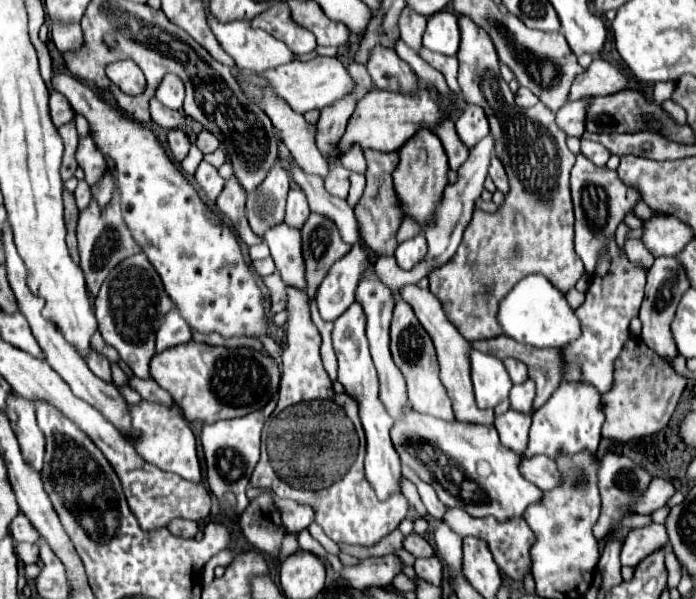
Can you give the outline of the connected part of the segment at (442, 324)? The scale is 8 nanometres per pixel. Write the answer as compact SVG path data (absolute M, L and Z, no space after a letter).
M406 285L398 291L398 299L406 301L418 321L422 323L422 327L428 331L428 335L434 341L436 353L438 353L438 361L440 361L440 379L446 385L448 397L452 401L452 409L456 411L456 419L462 423L474 423L474 425L486 425L492 427L494 425L494 411L492 409L480 409L474 403L474 393L472 393L472 381L470 381L470 361L468 361L468 351L470 351L470 343L458 333L458 329L448 321L442 303L428 291L428 289L420 289L416 285Z

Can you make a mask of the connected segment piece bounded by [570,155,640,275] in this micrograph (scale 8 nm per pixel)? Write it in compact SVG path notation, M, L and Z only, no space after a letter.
M584 155L576 157L576 165L570 175L570 189L572 189L572 203L574 203L574 249L578 257L584 261L586 273L592 275L598 259L608 247L608 241L616 235L616 227L622 223L624 215L630 213L630 209L638 203L638 191L624 185L616 171L610 171L606 167L596 167L592 161L588 161Z

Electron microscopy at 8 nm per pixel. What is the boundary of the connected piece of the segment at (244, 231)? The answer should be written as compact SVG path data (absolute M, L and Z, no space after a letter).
M234 177L228 179L224 191L220 193L220 197L216 201L216 209L230 221L230 225L234 227L234 231L238 233L242 243L246 243L246 245L264 243L262 237L258 237L250 231L250 225L248 225L246 213L244 213L244 203L246 203L246 193L242 191L240 183Z

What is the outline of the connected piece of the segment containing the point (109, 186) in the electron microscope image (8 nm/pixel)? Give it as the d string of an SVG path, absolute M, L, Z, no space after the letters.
M106 175L106 177L102 179L102 183L98 183L98 185L92 187L92 197L104 207L104 205L110 201L112 191L114 191L114 181L112 181L110 175Z

